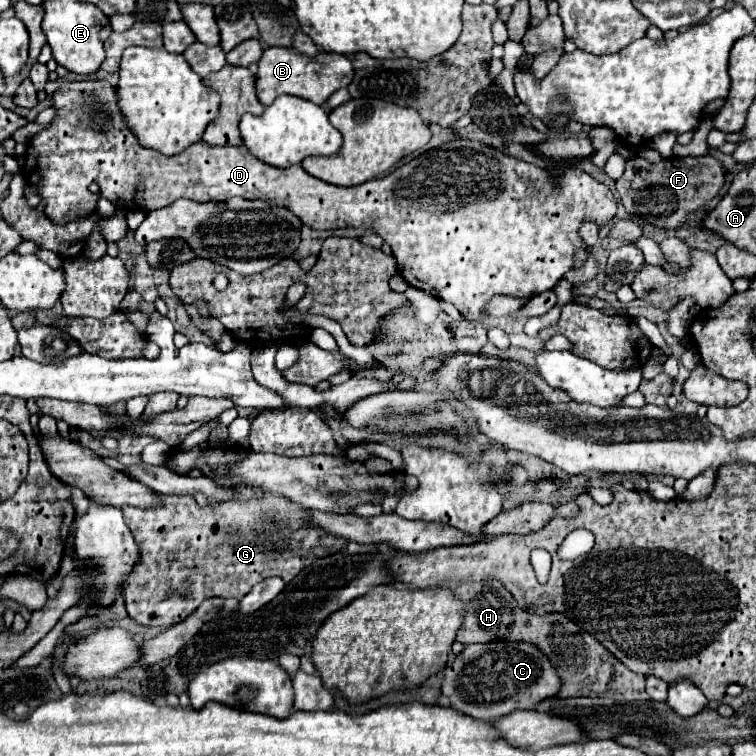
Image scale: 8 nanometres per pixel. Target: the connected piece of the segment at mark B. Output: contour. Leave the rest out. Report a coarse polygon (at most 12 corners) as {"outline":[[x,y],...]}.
{"outline":[[266,48],[256,94],[322,106],[352,82],[348,56]]}

